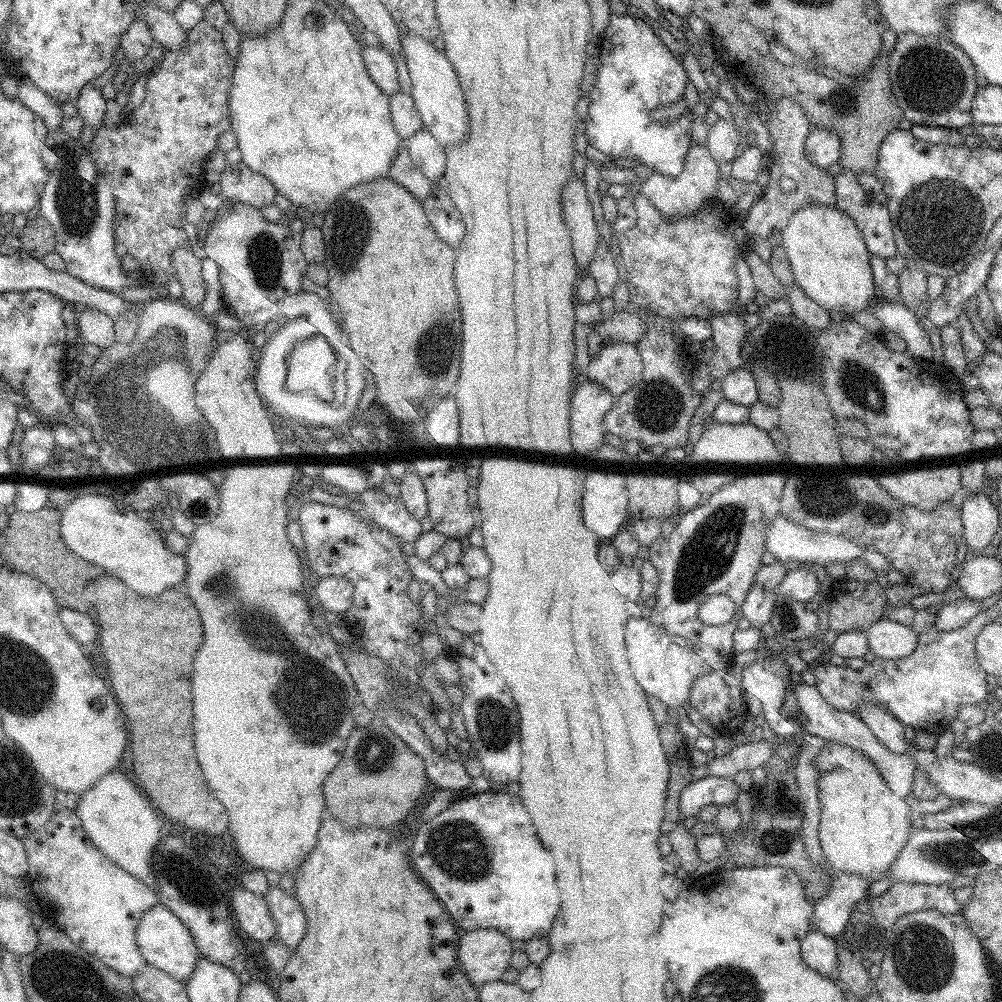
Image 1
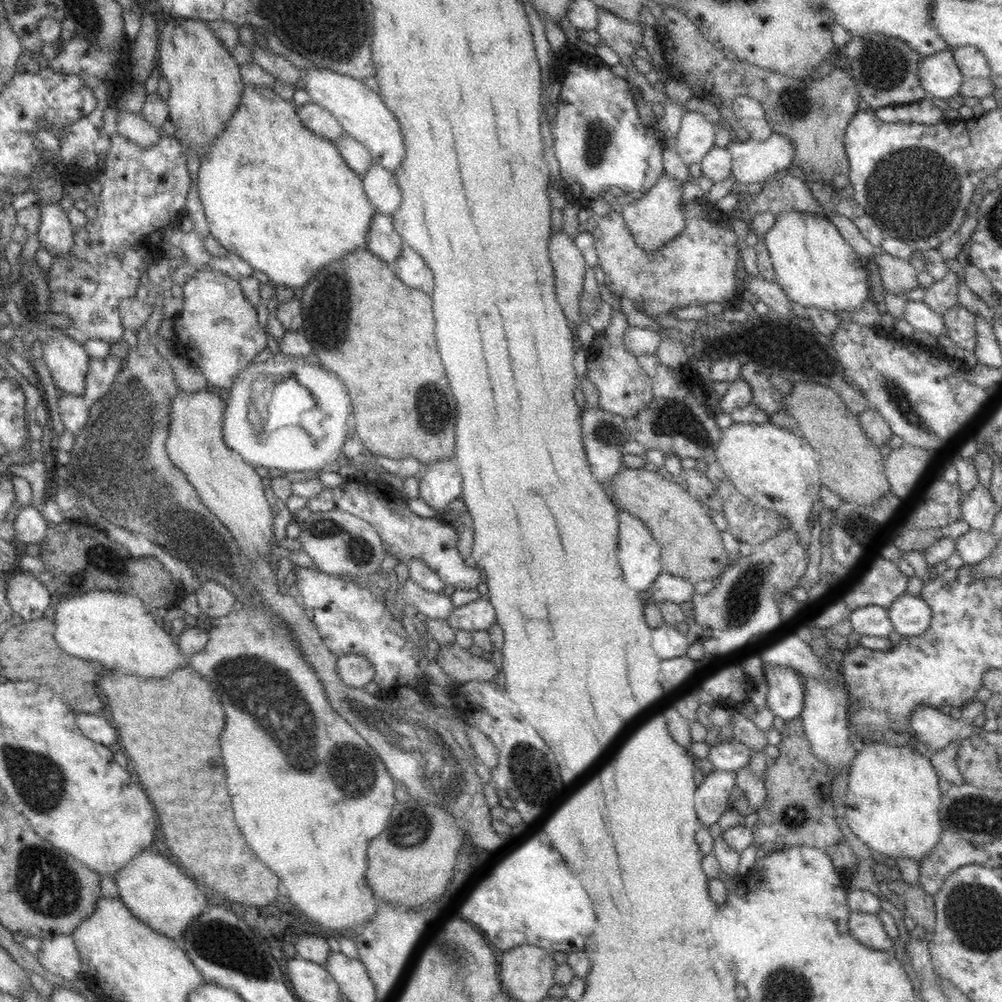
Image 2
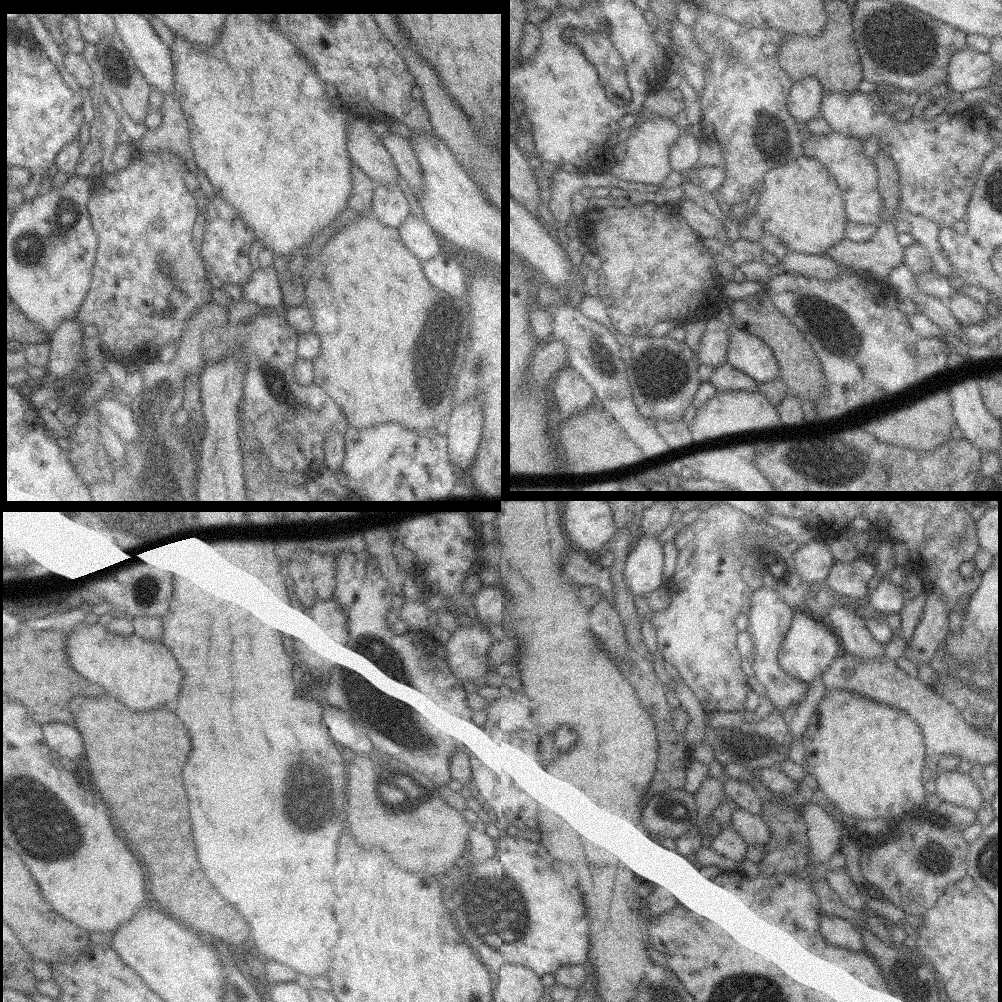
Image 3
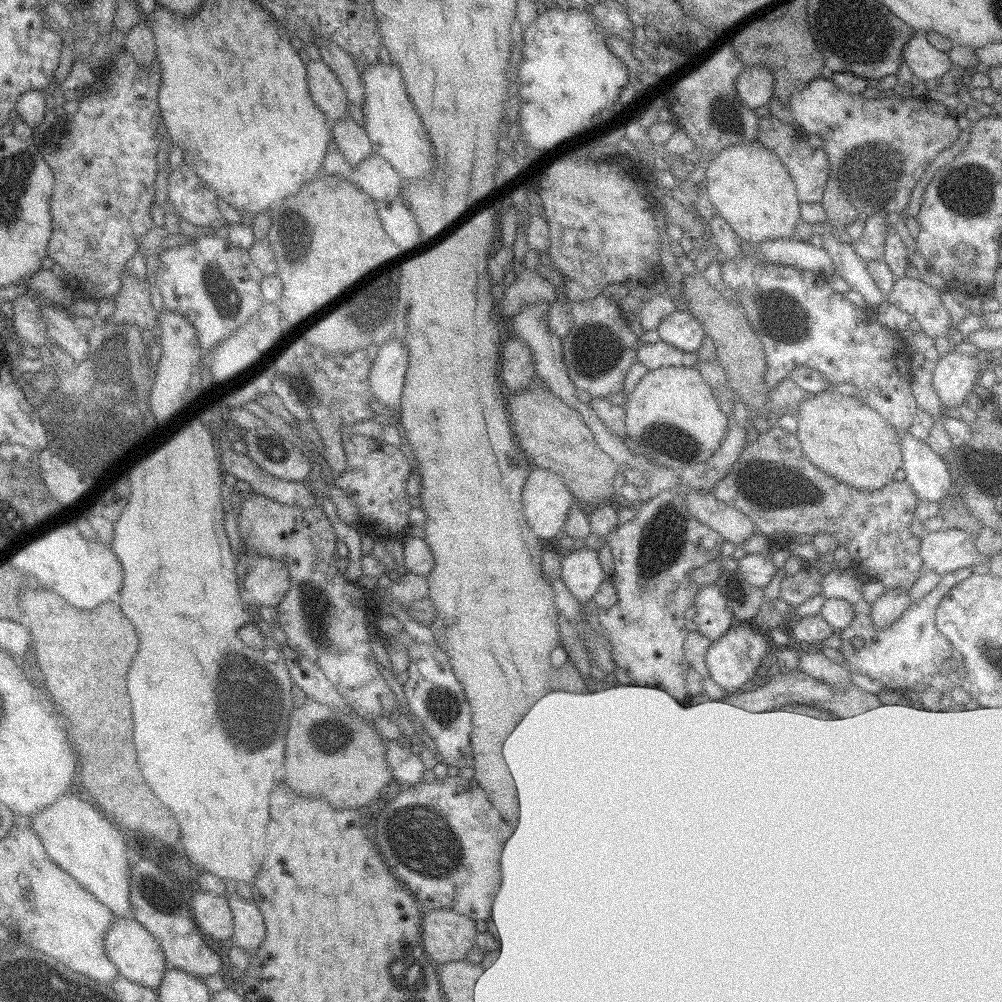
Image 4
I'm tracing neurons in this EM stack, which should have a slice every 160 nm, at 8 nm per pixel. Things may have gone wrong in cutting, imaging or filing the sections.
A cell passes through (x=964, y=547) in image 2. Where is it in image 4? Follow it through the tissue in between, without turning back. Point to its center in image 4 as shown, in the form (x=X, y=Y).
(x=942, y=552)

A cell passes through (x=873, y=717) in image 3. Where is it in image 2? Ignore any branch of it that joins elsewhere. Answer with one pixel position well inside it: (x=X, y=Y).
(x=893, y=803)

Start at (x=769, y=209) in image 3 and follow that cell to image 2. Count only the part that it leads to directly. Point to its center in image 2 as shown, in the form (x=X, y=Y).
(x=812, y=265)

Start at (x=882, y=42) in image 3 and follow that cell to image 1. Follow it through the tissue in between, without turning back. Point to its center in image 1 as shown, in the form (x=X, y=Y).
(x=934, y=84)

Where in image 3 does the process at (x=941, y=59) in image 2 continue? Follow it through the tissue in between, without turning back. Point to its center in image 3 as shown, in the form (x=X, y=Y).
(x=968, y=71)

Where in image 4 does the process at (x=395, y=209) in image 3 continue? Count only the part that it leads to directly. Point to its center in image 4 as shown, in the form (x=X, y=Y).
(x=351, y=140)

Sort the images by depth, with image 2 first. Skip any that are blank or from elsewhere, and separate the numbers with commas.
2, 1, 4, 3

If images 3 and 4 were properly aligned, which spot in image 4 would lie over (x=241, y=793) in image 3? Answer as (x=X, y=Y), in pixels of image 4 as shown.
(x=185, y=709)

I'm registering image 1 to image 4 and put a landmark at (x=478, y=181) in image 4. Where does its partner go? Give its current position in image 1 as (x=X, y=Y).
(x=535, y=178)

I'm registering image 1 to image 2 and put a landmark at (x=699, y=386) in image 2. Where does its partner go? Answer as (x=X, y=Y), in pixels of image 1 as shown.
(x=697, y=384)

